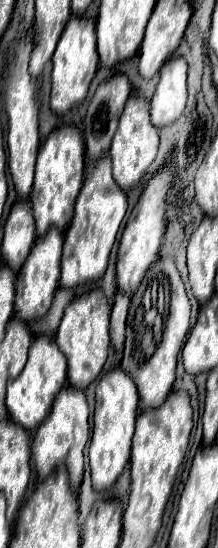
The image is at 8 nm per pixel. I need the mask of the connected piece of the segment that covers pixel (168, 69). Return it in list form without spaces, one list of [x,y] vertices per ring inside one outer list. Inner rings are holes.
[[[170,58],[160,72],[160,82],[150,102],[150,116],[156,128],[178,120],[186,106],[186,60]]]

